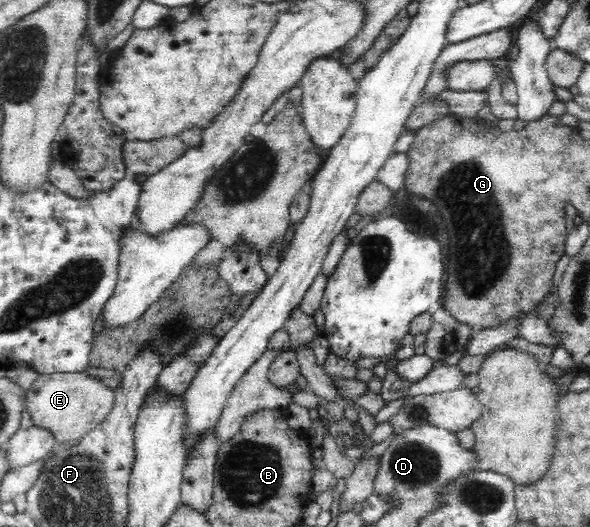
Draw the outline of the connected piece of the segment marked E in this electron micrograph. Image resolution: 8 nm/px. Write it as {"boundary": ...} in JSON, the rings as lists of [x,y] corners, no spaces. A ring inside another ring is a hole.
{"boundary":[[[86,372],[40,374],[25,392],[25,407],[32,422],[53,434],[56,443],[76,443],[94,430],[114,406],[114,390]]]}

